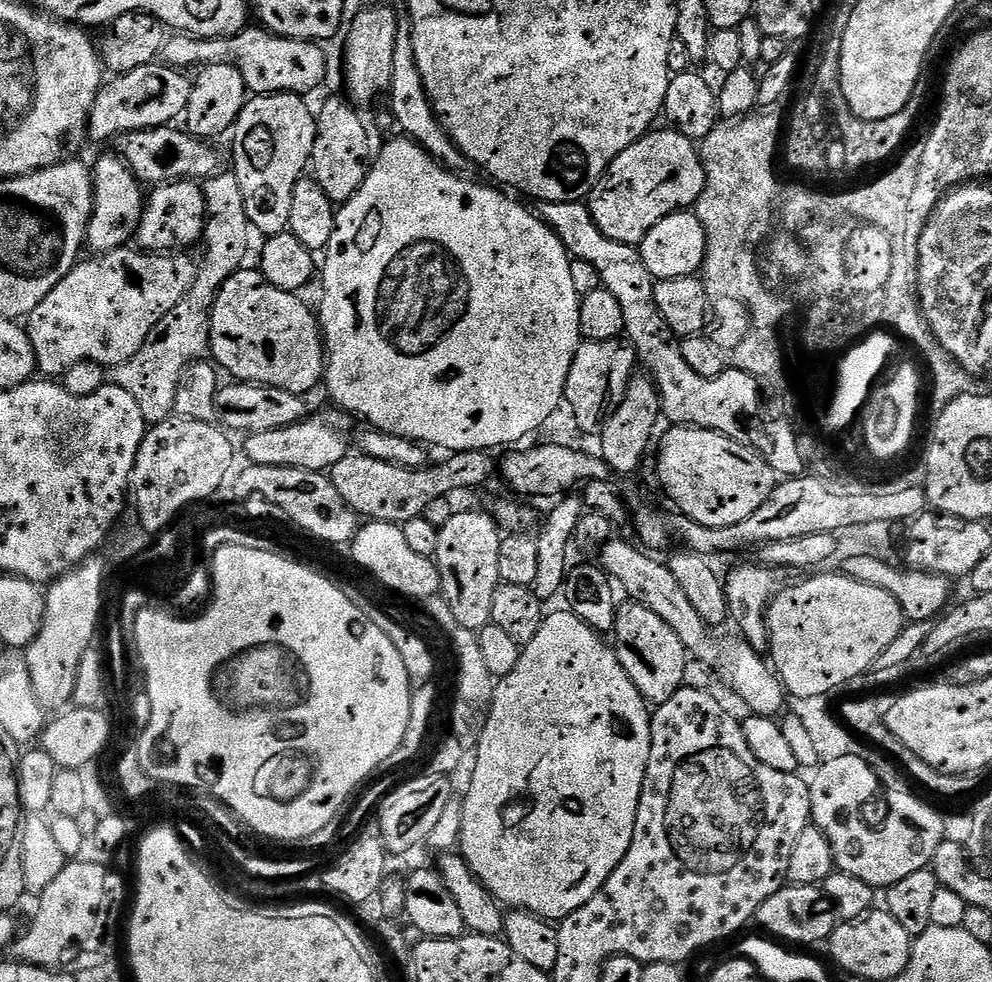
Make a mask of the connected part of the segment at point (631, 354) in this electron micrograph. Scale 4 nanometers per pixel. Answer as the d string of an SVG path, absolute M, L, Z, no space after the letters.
M626 338L606 342L581 342L566 378L563 403L572 411L572 416L582 431L593 434L603 432L606 422L610 422L618 406L622 406L622 398L626 398L628 383L637 368L636 351Z

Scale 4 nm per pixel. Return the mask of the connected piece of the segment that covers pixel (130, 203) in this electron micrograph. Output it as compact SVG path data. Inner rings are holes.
M119 155L100 156L90 168L92 174L92 217L88 223L87 247L93 253L123 248L135 237L140 213L144 211L146 192L135 173Z

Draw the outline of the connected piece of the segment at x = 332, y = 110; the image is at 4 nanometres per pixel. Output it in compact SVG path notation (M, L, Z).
M334 95L322 109L322 114L316 116L317 141L310 163L311 179L322 186L326 198L337 206L345 204L366 182L368 172L372 169L374 147L372 136L364 125L364 120L359 116L357 105L349 102L343 95Z

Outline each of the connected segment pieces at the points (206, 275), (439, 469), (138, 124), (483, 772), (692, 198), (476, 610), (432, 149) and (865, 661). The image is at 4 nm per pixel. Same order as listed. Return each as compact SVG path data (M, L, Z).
M232 170L223 172L205 179L202 184L208 211L202 237L204 264L202 260L197 267L189 292L174 306L174 310L170 310L170 314L162 318L162 322L158 322L158 326L154 326L154 330L150 330L150 338L142 342L142 350L138 350L134 358L111 365L106 372L110 383L126 390L126 394L131 394L134 402L138 402L138 410L142 410L142 418L148 426L162 422L175 413L174 397L186 366L209 355L210 318L218 290L222 290L224 283L245 267L247 261L244 259L248 256L254 229L247 218L238 178Z
M479 448L478 450L451 453L447 457L449 460L444 460L441 464L434 465L435 463L433 463L431 466L422 468L403 468L390 462L384 462L382 458L350 454L331 468L330 479L334 490L338 490L338 494L342 494L346 506L353 508L357 517L402 526L406 522L410 522L410 518L423 516L426 506L430 506L430 502L434 502L434 498L451 497L452 492L460 492L463 488L480 488L492 475L495 477L498 472L498 460L497 457L492 456L495 455L491 451Z
M163 62L113 75L94 98L94 106L88 115L87 139L112 142L125 132L146 131L179 121L188 110L192 89L192 80L184 76L187 75L181 69Z
M563 610L564 612L549 611L544 617L542 626L538 630L538 634L534 634L534 638L530 643L523 645L520 657L518 658L518 666L514 666L514 670L510 670L510 674L503 677L497 683L496 693L492 699L492 709L488 715L486 722L486 730L482 730L482 738L478 742L478 746L474 750L476 756L476 765L472 768L472 781L468 784L468 793L462 796L464 809L462 810L462 830L460 831L460 842L458 845L459 855L470 866L474 875L481 880L485 888L489 888L493 896L504 906L519 906L523 911L534 912L537 916L545 918L563 918L568 916L574 910L578 910L586 902L590 902L590 898L594 898L594 894L598 894L598 890L606 882L606 878L610 878L610 874L618 866L618 862L622 862L622 858L626 854L626 850L630 850L630 842L634 838L634 822L638 814L638 806L642 798L642 790L644 789L644 779L646 778L646 766L650 762L650 742L652 741L652 712L650 705L645 700L644 695L638 690L638 686L634 686L634 682L630 682L630 674L626 674L626 670L622 666L620 659L616 657L615 647L611 643L608 644L603 635L597 632L595 628L591 628L585 620L578 618L571 610Z
M675 130L656 131L622 150L586 198L598 230L614 242L640 245L662 218L696 205L706 186L707 176L694 141Z
M453 511L450 522L442 526L438 534L438 550L435 554L436 569L440 575L440 592L450 606L454 618L462 626L473 630L492 623L494 590L502 583L498 574L498 550L502 529L487 511Z
M401 19L400 29L396 35L394 46L394 74L390 78L390 86L386 93L387 107L396 120L396 128L399 129L407 139L421 144L428 153L440 161L446 168L451 168L457 174L468 174L473 171L474 165L466 154L450 138L450 134L442 126L432 108L432 100L428 96L426 86L422 82L422 74L418 70L418 62L414 54L414 42L412 41L412 21Z
M828 571L809 575L812 576L809 580L800 580L789 588L788 585L781 587L768 607L770 663L784 684L785 693L796 696L797 701L815 696L831 697L843 684L858 679L863 672L871 673L882 650L898 639L906 623L900 603L886 594L886 590L866 586L866 582L858 582L839 571Z

